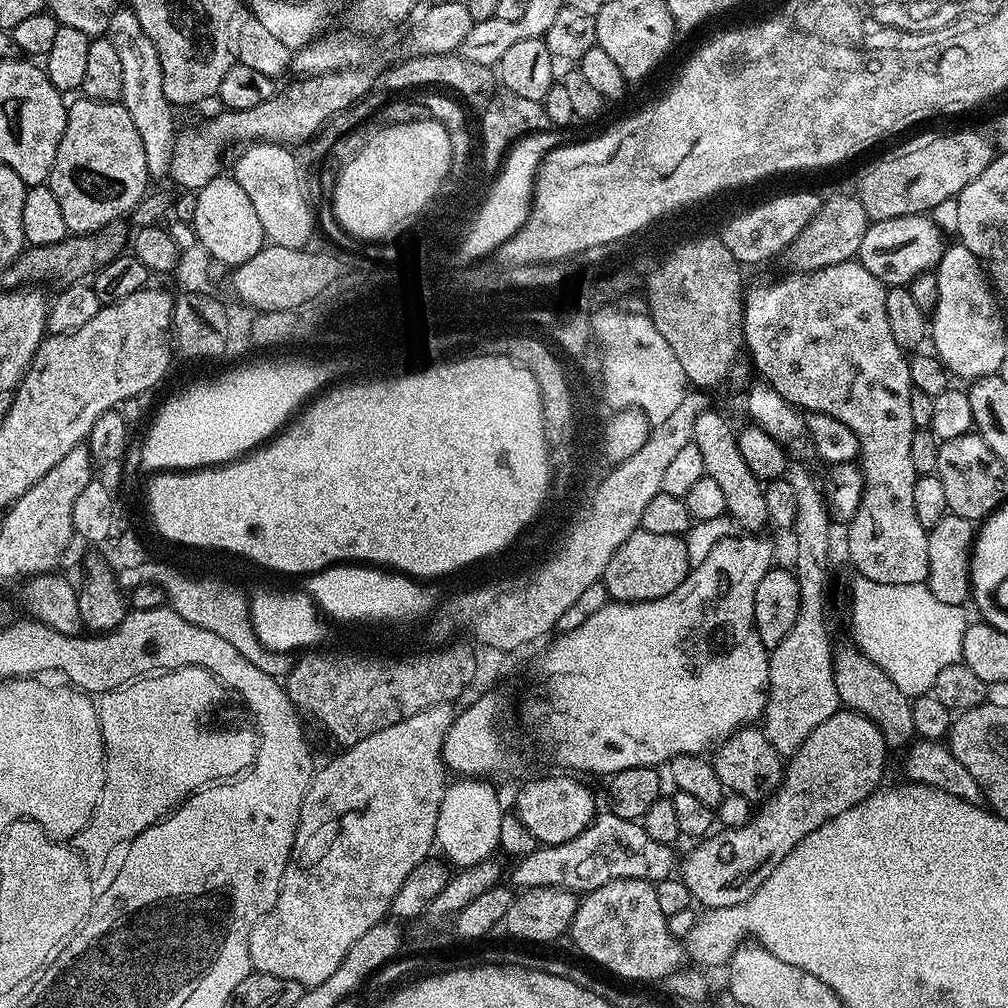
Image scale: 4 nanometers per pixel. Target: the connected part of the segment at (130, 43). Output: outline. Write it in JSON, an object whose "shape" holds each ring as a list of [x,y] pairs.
{"shape":[[[128,6],[117,7],[106,36],[112,41],[114,51],[118,53],[118,58],[122,62],[122,94],[119,103],[123,104],[126,110],[130,110],[130,118],[142,138],[142,150],[146,150],[149,177],[156,178],[163,172],[165,175],[172,166],[172,147],[178,135],[178,127],[176,128],[175,122],[172,121],[174,105],[166,98],[166,90],[162,86],[162,62],[158,62],[158,50],[154,50],[154,42],[146,38],[146,30],[142,30],[138,18]]]}

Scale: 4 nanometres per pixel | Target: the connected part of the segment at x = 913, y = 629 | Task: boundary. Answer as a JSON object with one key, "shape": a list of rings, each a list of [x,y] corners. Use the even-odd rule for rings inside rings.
{"shape":[[[856,578],[852,584],[852,640],[855,647],[866,658],[870,658],[909,698],[929,693],[934,686],[934,678],[946,666],[961,663],[962,638],[966,634],[970,617],[961,606],[946,606],[930,594],[927,583],[883,584]]]}

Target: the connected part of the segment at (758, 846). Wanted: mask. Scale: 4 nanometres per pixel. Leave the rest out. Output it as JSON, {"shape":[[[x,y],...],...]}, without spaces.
{"shape":[[[841,710],[826,718],[822,726],[814,726],[810,738],[806,738],[806,742],[796,751],[795,756],[787,761],[784,780],[778,791],[751,813],[751,819],[744,826],[721,827],[713,831],[697,843],[700,845],[685,860],[683,858],[679,861],[679,879],[684,881],[686,890],[690,890],[693,901],[701,909],[707,910],[738,906],[749,900],[758,890],[758,886],[762,886],[762,882],[766,882],[766,878],[774,874],[774,870],[784,861],[786,854],[790,854],[794,846],[798,846],[798,842],[806,838],[806,834],[814,834],[814,830],[830,822],[830,818],[838,818],[838,814],[850,810],[850,806],[858,806],[858,802],[862,802],[881,787],[880,779],[884,776],[884,763],[887,762],[888,755],[890,749],[884,743],[882,730],[878,730],[878,726],[870,722],[870,718],[857,712]]]}

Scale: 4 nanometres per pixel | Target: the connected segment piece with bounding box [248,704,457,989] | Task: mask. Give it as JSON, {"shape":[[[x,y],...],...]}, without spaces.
{"shape":[[[439,704],[430,706],[422,714],[414,714],[394,726],[386,726],[378,730],[378,734],[370,734],[370,738],[362,738],[362,742],[345,747],[341,756],[333,758],[329,764],[315,769],[310,786],[306,790],[306,798],[302,802],[300,821],[296,827],[296,843],[292,846],[292,853],[288,859],[286,870],[282,874],[282,882],[278,890],[278,898],[274,906],[254,926],[250,934],[250,962],[255,971],[262,974],[274,974],[274,978],[290,978],[294,982],[302,982],[305,989],[318,986],[318,982],[326,982],[338,966],[342,966],[342,958],[346,958],[346,950],[370,930],[370,926],[380,923],[389,915],[394,894],[402,890],[402,882],[424,860],[429,859],[431,848],[436,844],[436,819],[438,810],[442,806],[442,798],[446,787],[446,769],[444,766],[444,739],[452,721],[456,718],[457,709],[452,704]]]}

